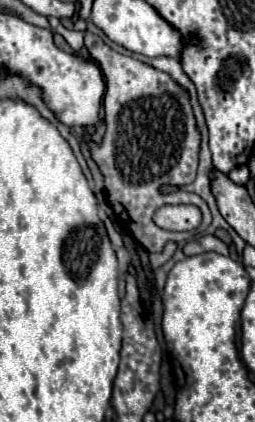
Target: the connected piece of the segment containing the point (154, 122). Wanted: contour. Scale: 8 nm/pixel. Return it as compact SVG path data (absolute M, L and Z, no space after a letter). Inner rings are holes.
M87 33L85 47L91 59L101 67L107 83L103 107L107 131L101 143L89 143L91 155L105 177L105 189L109 203L119 215L131 235L151 253L163 249L167 241L189 241L205 233L211 223L211 213L205 201L187 191L161 193L161 185L185 185L195 179L199 163L201 133L195 123L195 115L189 103L189 93L175 83L167 73L157 71L143 61L121 55L103 43L101 37ZM161 205L197 205L203 213L203 221L189 233L163 231L153 223L153 213Z

